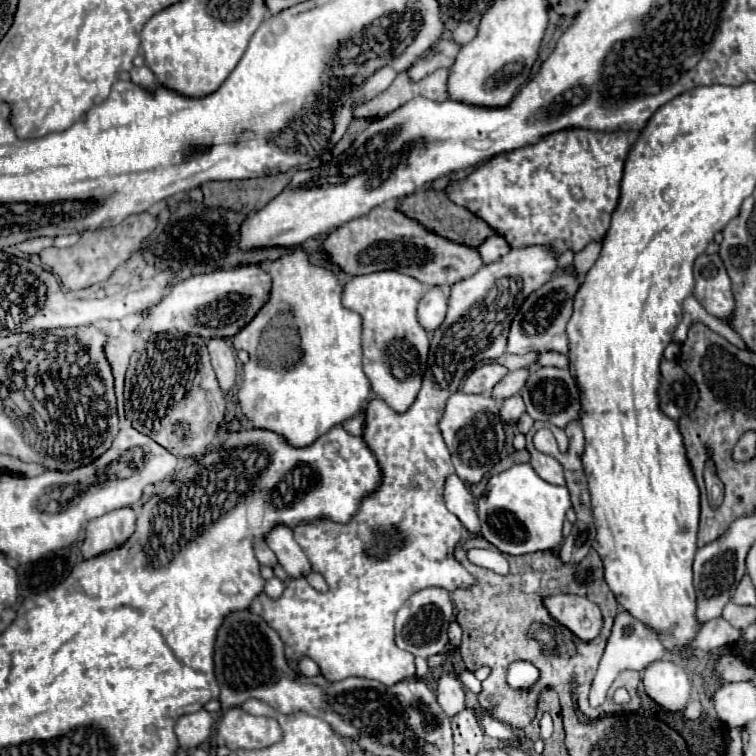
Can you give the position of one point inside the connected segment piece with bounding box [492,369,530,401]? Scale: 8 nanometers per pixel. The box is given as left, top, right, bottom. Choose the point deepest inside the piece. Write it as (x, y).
(512, 383)

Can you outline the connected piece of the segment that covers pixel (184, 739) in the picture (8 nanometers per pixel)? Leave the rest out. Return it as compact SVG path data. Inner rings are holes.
M200 709L196 713L188 713L188 715L182 715L178 721L176 721L176 737L180 741L180 747L184 751L188 749L196 749L200 743L204 743L208 737L210 737L210 731L212 731L212 717L206 709Z

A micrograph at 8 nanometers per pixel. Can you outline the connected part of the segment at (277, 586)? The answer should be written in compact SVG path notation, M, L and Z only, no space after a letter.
M274 577L274 579L266 581L264 593L266 593L270 599L278 599L278 597L282 595L282 591L284 591L284 583L282 583L278 577Z

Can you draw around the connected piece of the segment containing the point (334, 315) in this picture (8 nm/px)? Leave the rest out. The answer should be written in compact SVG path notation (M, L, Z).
M296 249L288 255L282 255L280 259L276 259L270 265L270 275L272 275L272 291L270 291L270 299L266 301L266 305L256 313L256 317L242 327L236 335L234 335L234 347L242 349L250 355L250 359L246 363L242 363L242 385L238 391L238 401L242 407L242 413L252 421L254 427L262 427L262 429L274 429L276 433L282 433L286 437L286 441L290 441L290 445L294 447L302 447L302 445L310 445L314 443L322 433L330 431L334 425L344 423L346 419L358 415L358 411L364 407L364 401L370 395L370 381L364 375L362 369L362 347L360 347L360 335L362 335L362 319L356 311L350 311L342 305L342 285L338 281L338 277L334 275L332 269L314 265L310 261L310 255L304 249Z

